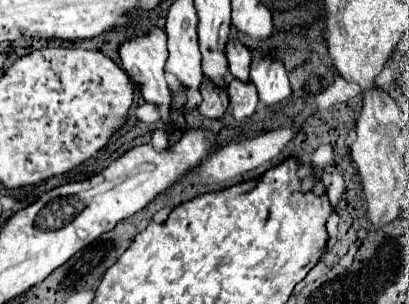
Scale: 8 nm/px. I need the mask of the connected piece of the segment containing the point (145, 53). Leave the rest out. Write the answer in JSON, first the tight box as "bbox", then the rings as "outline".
{"bbox":[118,25,170,123],"outline":[[[150,25],[146,33],[142,35],[134,35],[130,39],[126,39],[120,47],[118,47],[118,55],[122,59],[122,67],[124,71],[130,75],[130,79],[138,85],[144,101],[148,103],[158,103],[162,107],[162,121],[170,123],[170,89],[166,85],[164,79],[164,63],[168,59],[168,51],[166,51],[166,35],[158,25]]]}

